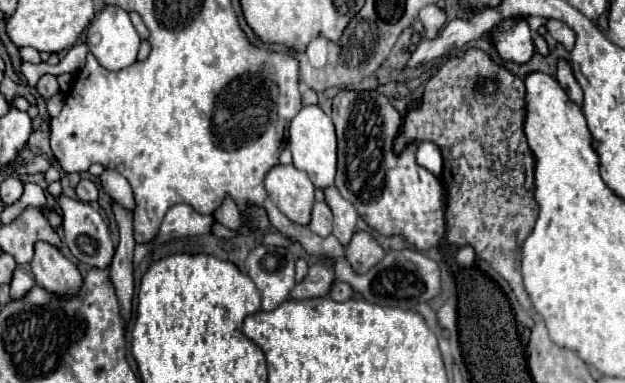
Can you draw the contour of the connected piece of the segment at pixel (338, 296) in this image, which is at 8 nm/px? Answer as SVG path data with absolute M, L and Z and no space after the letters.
M334 281L332 289L328 293L328 297L332 297L334 301L348 301L352 295L354 295L352 287L348 283L342 283L342 281Z

